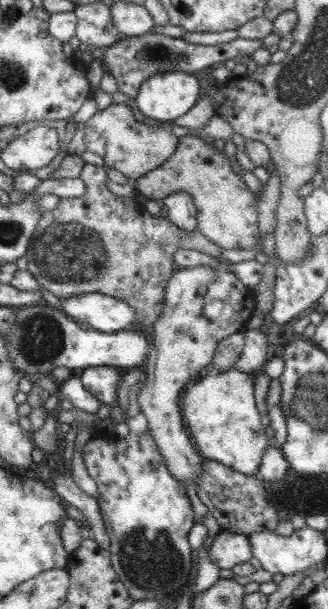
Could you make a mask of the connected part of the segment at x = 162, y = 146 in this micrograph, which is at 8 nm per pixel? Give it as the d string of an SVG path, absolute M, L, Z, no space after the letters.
M112 103L104 111L97 110L85 125L83 141L86 151L99 155L106 166L118 170L132 181L162 166L174 154L178 143L178 138L169 128L148 127L136 121L128 104Z

